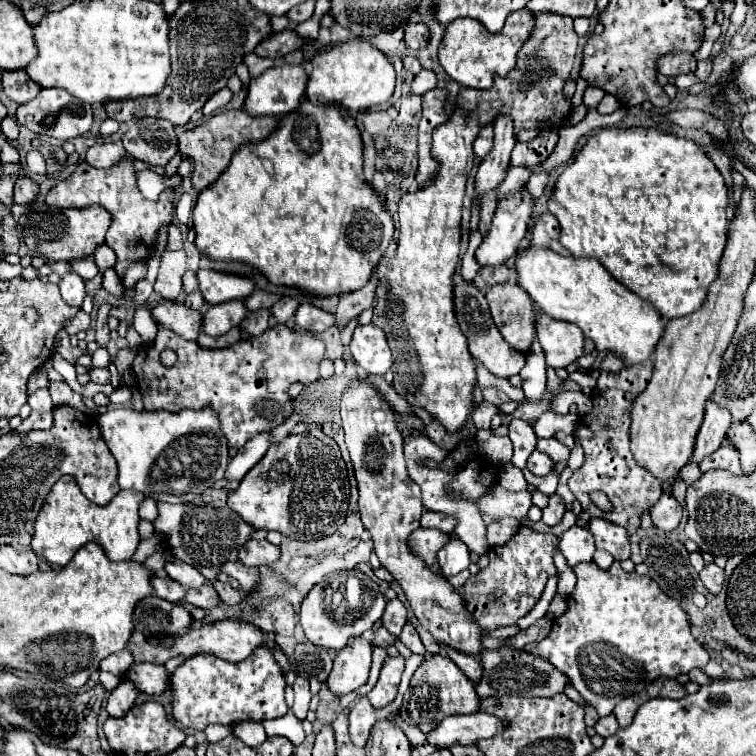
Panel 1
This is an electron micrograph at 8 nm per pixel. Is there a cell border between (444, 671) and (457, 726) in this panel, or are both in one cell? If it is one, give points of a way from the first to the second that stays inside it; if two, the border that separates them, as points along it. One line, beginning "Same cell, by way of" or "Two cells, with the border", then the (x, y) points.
Two cells, with the border (426, 734), (431, 732), (432, 728), (438, 727), (444, 718), (470, 715), (480, 710)

